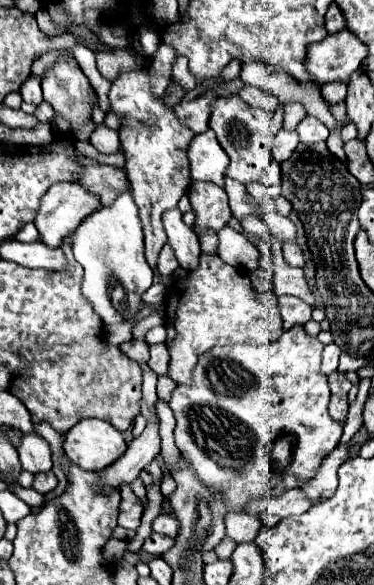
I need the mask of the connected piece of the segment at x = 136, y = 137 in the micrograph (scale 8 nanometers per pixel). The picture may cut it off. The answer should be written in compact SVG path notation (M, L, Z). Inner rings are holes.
M139 62L139 68L133 72L123 72L109 90L111 110L123 114L123 126L119 128L121 150L127 156L127 176L131 182L133 200L139 208L139 218L145 236L145 256L151 268L157 266L157 256L165 246L165 230L161 216L165 210L175 208L179 198L187 192L191 182L189 174L189 160L187 160L187 146L193 138L193 132L185 128L173 108L167 108L161 98L155 98L149 88L149 74Z

